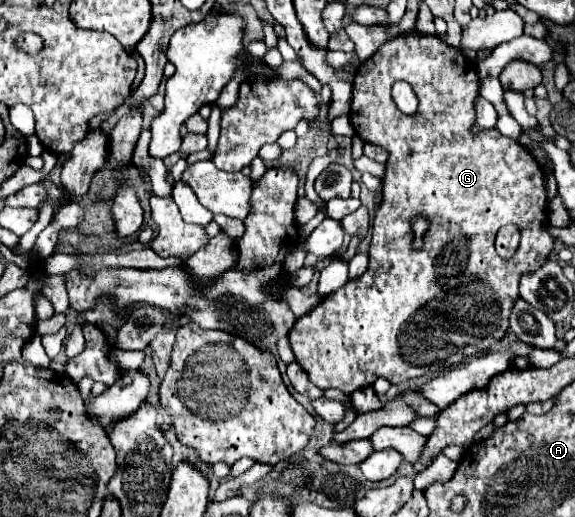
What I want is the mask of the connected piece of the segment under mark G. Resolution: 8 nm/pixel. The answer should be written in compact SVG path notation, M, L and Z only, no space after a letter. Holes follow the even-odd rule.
M418 31L412 33L402 33L394 39L388 39L368 61L364 61L354 77L352 83L352 109L350 109L350 123L356 129L356 135L362 137L362 141L380 145L388 151L388 161L386 161L386 175L382 179L382 203L376 209L374 221L372 221L372 243L370 243L370 265L368 271L356 279L352 279L350 283L346 283L342 289L330 293L330 297L324 297L310 313L306 313L304 317L296 319L292 331L288 333L292 351L296 361L302 365L302 369L308 373L308 379L320 387L320 389L340 389L342 393L350 395L356 389L362 387L370 387L378 377L386 377L390 383L400 385L412 377L434 377L434 375L442 375L446 369L450 369L454 363L484 353L486 349L490 349L494 343L502 341L502 337L506 335L508 329L508 317L510 317L510 309L514 307L514 301L518 301L518 283L522 273L534 273L532 269L538 269L538 265L542 265L542 261L546 261L546 257L552 255L554 251L554 235L548 231L546 223L548 223L548 197L546 197L546 177L544 171L540 167L540 163L532 157L532 153L522 147L518 141L514 141L512 137L502 135L496 127L492 129L484 129L474 133L472 127L476 123L476 99L478 99L478 89L480 89L480 77L478 71L474 69L474 61L470 57L466 57L460 49L446 45L442 39L434 37L434 35L422 35ZM396 81L406 81L412 85L420 105L418 111L414 115L404 115L396 103L392 101L392 85ZM414 215L426 215L430 219L430 229L424 233L424 247L422 249L412 249L412 241L414 241L414 233L410 229L410 219ZM506 223L516 223L522 231L520 237L520 245L514 253L514 257L510 259L502 259L496 249L494 249L494 239L496 233L502 225Z

